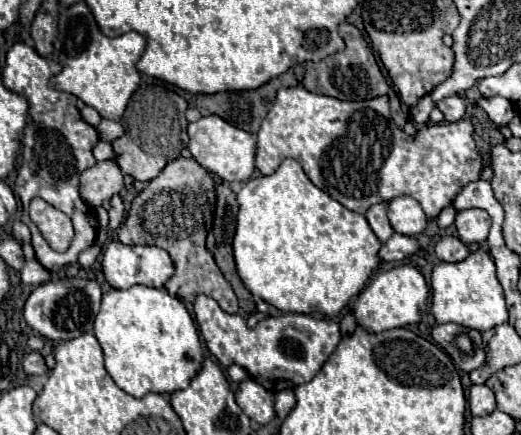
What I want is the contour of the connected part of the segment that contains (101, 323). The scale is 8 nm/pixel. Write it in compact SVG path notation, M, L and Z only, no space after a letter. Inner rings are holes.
M133 285L125 291L111 289L105 293L101 311L95 319L95 337L103 347L105 369L117 387L137 399L149 393L173 395L185 389L205 361L191 313L165 289Z

